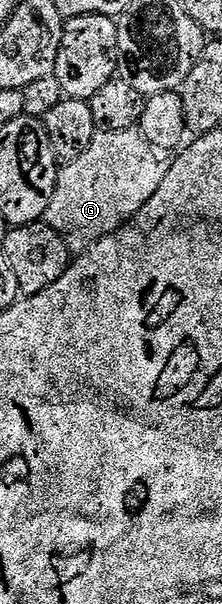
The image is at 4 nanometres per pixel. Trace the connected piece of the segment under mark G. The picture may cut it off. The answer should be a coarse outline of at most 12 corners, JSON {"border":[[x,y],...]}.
{"border":[[138,127],[96,131],[47,216],[81,250],[157,194],[172,157]]}

